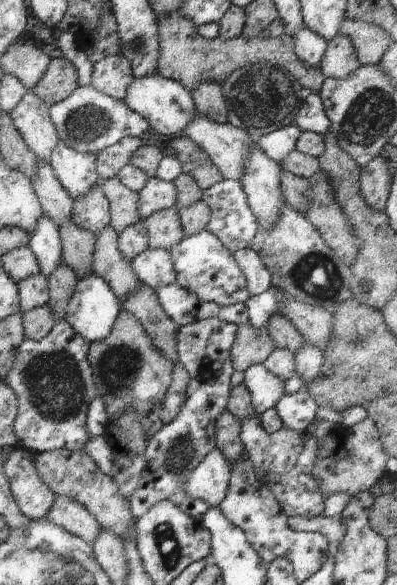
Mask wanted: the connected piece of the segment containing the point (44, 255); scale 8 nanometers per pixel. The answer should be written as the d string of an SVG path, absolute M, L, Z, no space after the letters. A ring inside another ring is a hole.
M44 212L41 213L41 217L35 225L35 231L30 234L28 247L35 255L41 274L45 278L57 269L59 263L62 263L59 227Z

